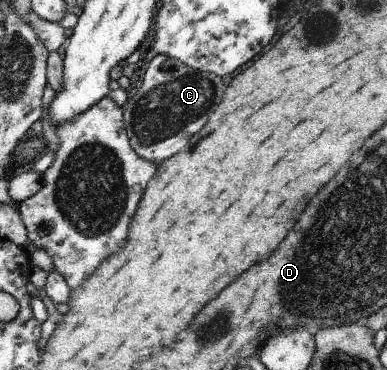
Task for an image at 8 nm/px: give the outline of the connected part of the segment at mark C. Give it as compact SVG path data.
M161 53L150 54L141 86L128 92L122 119L128 145L143 160L157 163L179 152L219 106L226 85L213 73L196 71Z

